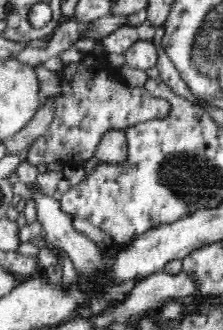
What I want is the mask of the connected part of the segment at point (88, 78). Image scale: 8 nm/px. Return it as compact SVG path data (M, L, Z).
M87 54L79 62L63 65L62 95L46 99L55 102L55 117L43 135L47 138L47 145L39 145L39 141L31 143L26 158L29 163L43 167L45 159L65 159L69 163L85 165L91 157L95 157L97 145L108 131L125 131L169 111L170 106L164 99L155 99L144 87L133 88L111 78L105 62L104 55Z

